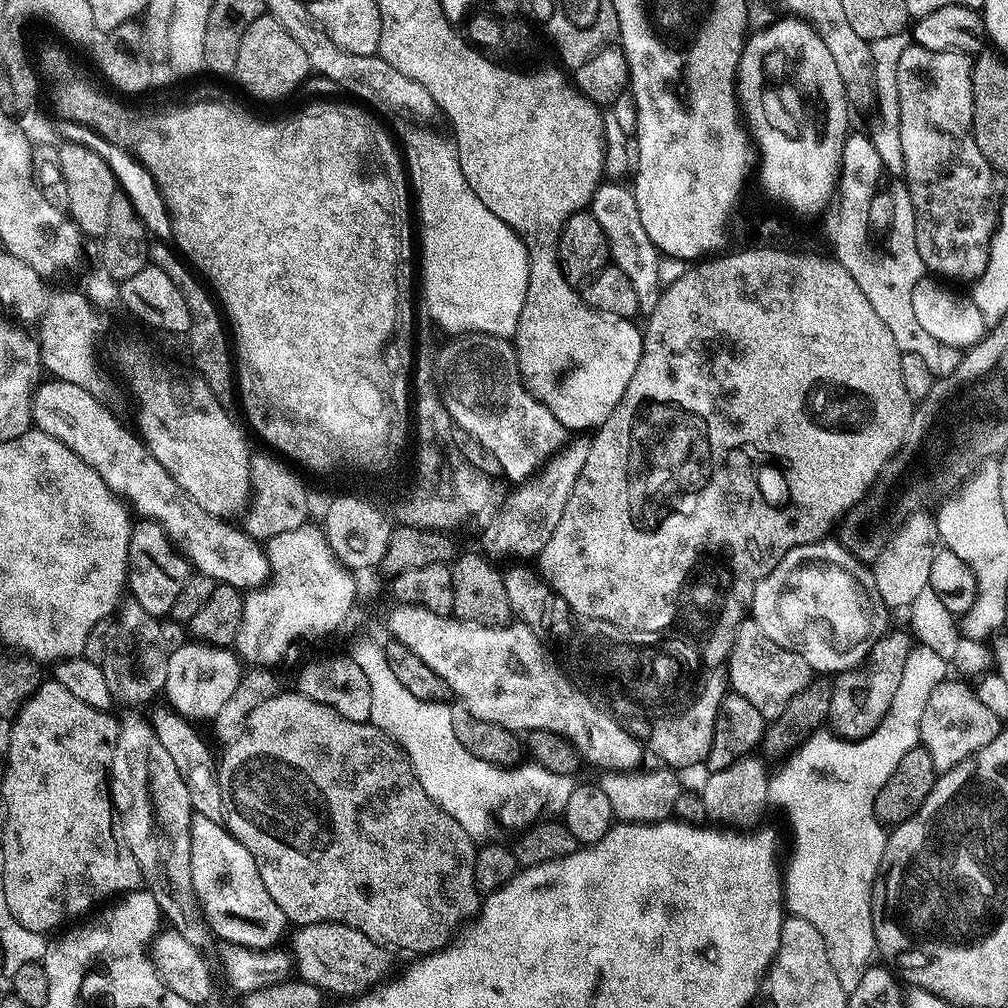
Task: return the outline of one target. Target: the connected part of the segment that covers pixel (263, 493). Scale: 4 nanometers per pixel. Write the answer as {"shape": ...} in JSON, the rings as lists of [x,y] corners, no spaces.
{"shape":[[[253,455],[250,460],[252,490],[250,503],[246,509],[246,517],[248,516],[246,531],[257,542],[267,542],[278,534],[286,534],[286,530],[298,530],[298,526],[307,524],[310,520],[307,486],[291,472],[293,469],[283,459],[272,456]]]}

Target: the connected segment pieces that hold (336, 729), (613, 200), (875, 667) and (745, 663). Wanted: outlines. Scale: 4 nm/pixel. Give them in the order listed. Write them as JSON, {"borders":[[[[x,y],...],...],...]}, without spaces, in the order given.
{"borders":[[[[282,690],[250,713],[250,718],[246,718],[246,730],[242,730],[235,742],[227,745],[223,751],[224,757],[221,755],[218,760],[224,803],[223,823],[229,834],[238,838],[238,842],[242,842],[246,850],[250,850],[266,894],[270,894],[270,898],[278,902],[278,910],[282,910],[282,914],[286,914],[293,925],[345,924],[357,928],[375,944],[383,944],[392,950],[405,948],[408,952],[416,952],[415,954],[427,954],[447,948],[457,933],[479,913],[482,896],[476,891],[474,882],[477,841],[468,836],[466,830],[462,830],[462,826],[458,826],[458,822],[454,822],[454,818],[446,814],[446,810],[442,810],[428,797],[426,790],[422,790],[422,786],[416,781],[416,775],[413,774],[404,751],[371,722],[350,722],[334,710],[306,698],[301,692]]],[[[601,182],[592,195],[590,211],[592,217],[602,226],[602,234],[606,236],[608,243],[608,255],[611,263],[618,270],[626,274],[634,291],[637,294],[638,308],[641,313],[647,314],[658,306],[658,300],[662,291],[660,284],[660,260],[661,253],[656,251],[654,242],[646,235],[646,229],[642,227],[642,218],[638,218],[638,202],[636,193],[624,182]]],[[[881,638],[870,650],[863,664],[858,668],[847,668],[839,673],[832,683],[834,699],[830,701],[830,728],[835,735],[846,740],[861,740],[880,725],[882,718],[894,702],[894,693],[902,683],[909,645],[891,644],[888,638]]],[[[745,618],[738,625],[736,640],[732,643],[732,653],[728,655],[726,675],[729,689],[744,698],[746,702],[750,702],[750,706],[754,706],[754,710],[758,710],[758,714],[762,714],[765,721],[771,722],[778,718],[778,714],[782,714],[782,710],[786,710],[786,702],[790,702],[790,698],[794,698],[798,690],[807,686],[808,681],[813,679],[814,673],[798,654],[778,646],[778,642],[770,642],[770,638],[762,634],[762,626],[758,626],[758,622]]]]}

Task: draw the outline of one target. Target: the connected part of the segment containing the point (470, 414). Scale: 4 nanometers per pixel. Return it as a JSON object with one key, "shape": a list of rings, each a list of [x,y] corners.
{"shape":[[[465,332],[463,334],[453,335],[451,338],[448,338],[448,340],[445,339],[441,348],[441,367],[443,378],[446,381],[447,406],[451,409],[452,414],[456,418],[456,422],[460,421],[460,424],[464,425],[464,428],[468,428],[468,432],[472,432],[474,436],[479,437],[484,444],[487,444],[488,448],[496,452],[497,456],[500,457],[500,461],[502,461],[502,471],[509,481],[520,480],[516,482],[527,482],[533,479],[533,477],[539,473],[540,469],[565,447],[566,441],[564,441],[564,439],[570,436],[570,432],[569,429],[562,426],[562,422],[558,422],[558,418],[554,418],[554,414],[550,414],[550,410],[546,410],[546,406],[542,402],[538,402],[534,399],[532,391],[525,386],[524,379],[520,373],[520,363],[516,357],[515,343],[513,343],[511,339],[503,336],[491,336],[485,332]]]}

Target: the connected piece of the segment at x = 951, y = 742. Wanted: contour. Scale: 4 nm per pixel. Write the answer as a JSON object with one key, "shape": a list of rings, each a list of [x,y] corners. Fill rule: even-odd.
{"shape":[[[949,678],[941,682],[934,694],[930,694],[926,710],[922,710],[920,744],[930,754],[937,773],[949,772],[975,752],[980,752],[982,746],[994,742],[1002,727],[1002,720],[989,707],[984,706],[975,691],[971,687],[967,688],[963,682],[960,678]]]}

